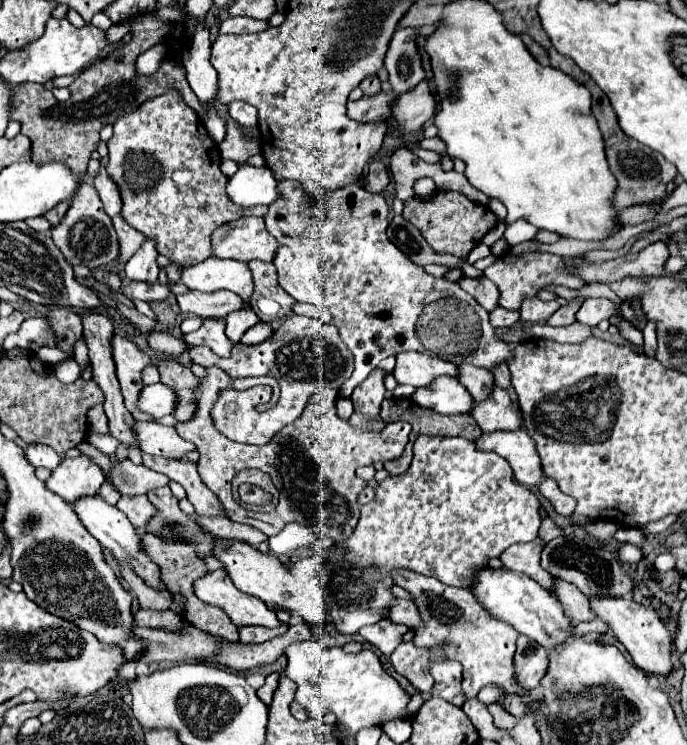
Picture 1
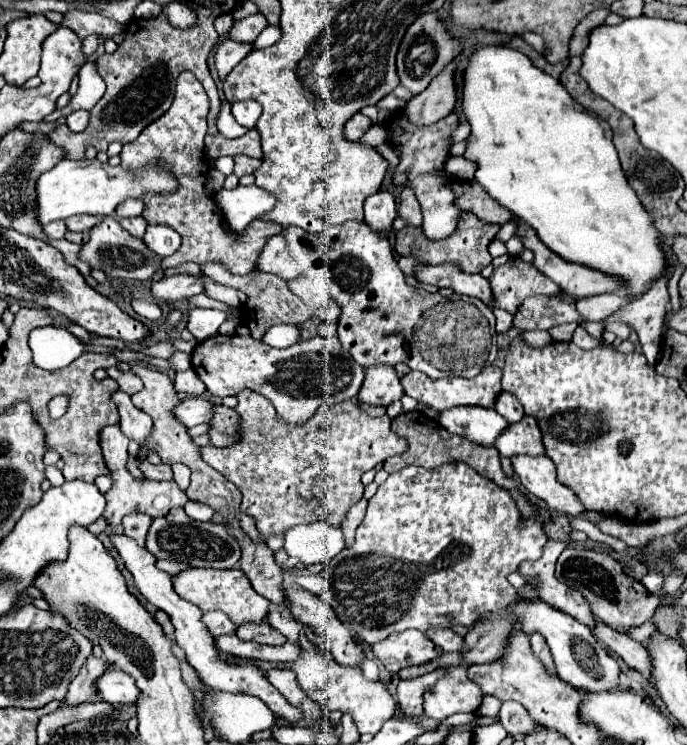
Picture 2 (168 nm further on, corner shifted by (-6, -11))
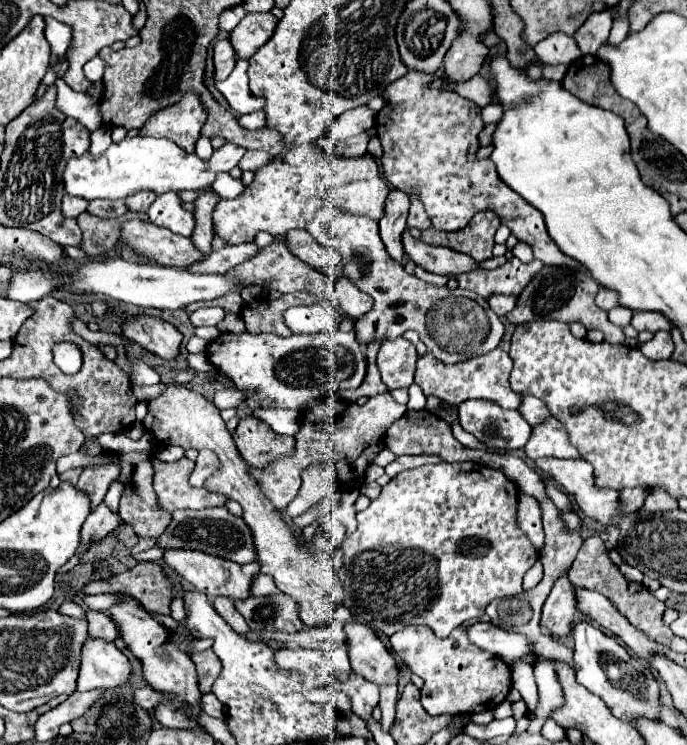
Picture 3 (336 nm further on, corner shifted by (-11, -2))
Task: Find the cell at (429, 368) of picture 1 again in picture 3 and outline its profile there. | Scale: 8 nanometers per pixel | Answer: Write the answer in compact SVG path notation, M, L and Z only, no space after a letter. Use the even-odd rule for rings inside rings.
M495 348L483 356L475 356L475 358L469 358L465 362L451 364L451 366L439 362L431 352L427 352L417 362L415 384L423 390L425 396L433 394L433 396L437 396L453 406L459 406L461 402L465 402L469 398L483 398L483 400L491 400L491 402L499 404L501 408L517 410L519 402L521 402L521 394L515 394L509 386L511 366L513 366L513 362L511 362L509 354L503 352L501 348Z

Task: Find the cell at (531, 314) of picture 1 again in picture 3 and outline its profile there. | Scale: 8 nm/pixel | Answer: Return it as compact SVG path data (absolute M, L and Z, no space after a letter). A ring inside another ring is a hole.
M543 266L535 278L523 288L517 298L517 306L505 314L511 324L525 324L531 320L561 320L561 322L581 322L587 330L601 330L605 334L605 342L623 344L625 334L623 328L609 322L607 312L595 304L595 296L599 292L599 284L589 276L585 268L567 268L567 266Z

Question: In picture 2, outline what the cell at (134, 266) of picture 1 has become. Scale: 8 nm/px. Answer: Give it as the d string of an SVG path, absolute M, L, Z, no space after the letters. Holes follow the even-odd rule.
M148 225L144 243L158 257L166 257L166 255L172 255L180 247L180 235L168 225Z

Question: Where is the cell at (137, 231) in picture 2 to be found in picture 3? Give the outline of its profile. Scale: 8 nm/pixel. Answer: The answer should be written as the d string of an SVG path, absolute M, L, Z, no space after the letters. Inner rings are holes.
M143 190L143 192L139 192L139 194L133 194L133 196L127 198L125 202L127 202L127 206L129 206L131 212L147 212L149 204L151 204L155 198L157 198L155 192Z

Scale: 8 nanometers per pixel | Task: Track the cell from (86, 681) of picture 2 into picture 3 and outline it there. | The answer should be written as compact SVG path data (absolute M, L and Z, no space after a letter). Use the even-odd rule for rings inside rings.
M87 610L87 622L89 622L89 634L91 636L97 636L97 638L103 638L103 640L109 640L109 642L115 640L117 628L105 612Z

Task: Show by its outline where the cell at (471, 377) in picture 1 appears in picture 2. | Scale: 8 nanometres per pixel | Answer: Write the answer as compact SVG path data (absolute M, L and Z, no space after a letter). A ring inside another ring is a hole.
M502 391L498 395L498 399L494 401L494 409L510 423L516 423L518 419L524 417L524 409L518 403L518 399L514 399L514 395L510 395L508 391Z

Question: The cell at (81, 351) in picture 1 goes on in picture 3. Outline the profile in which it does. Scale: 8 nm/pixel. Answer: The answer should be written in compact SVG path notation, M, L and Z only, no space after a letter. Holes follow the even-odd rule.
M190 353L187 357L187 362L190 368L196 370L197 372L209 372L214 370L214 366L207 359L205 353Z

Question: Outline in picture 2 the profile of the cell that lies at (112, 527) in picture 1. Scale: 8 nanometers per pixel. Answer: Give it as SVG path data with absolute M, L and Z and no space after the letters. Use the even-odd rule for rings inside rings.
M110 533L108 537L110 537L110 543L118 549L118 553L120 553L120 557L122 557L126 569L132 573L134 583L136 583L140 595L142 595L148 603L152 603L154 607L158 607L160 611L168 613L168 617L172 619L172 623L174 623L174 627L176 627L176 633L174 633L174 635L176 635L176 643L184 649L186 661L198 671L200 679L202 679L210 689L214 689L214 691L230 691L230 693L256 695L256 697L260 697L260 699L274 711L276 717L284 717L284 719L288 719L288 721L292 721L292 723L302 719L300 709L292 707L292 705L274 689L274 685L262 675L260 669L256 669L254 665L230 665L230 663L226 663L226 661L220 661L220 655L218 655L218 651L216 651L216 647L214 647L214 637L212 637L212 633L204 627L204 623L200 621L202 611L200 611L196 605L184 601L184 599L174 591L174 587L172 587L172 575L168 575L166 571L160 571L160 569L156 567L156 559L154 559L154 555L150 555L150 551L146 551L144 547L138 547L138 543L134 543L134 539L130 539L130 537L124 535L124 533Z

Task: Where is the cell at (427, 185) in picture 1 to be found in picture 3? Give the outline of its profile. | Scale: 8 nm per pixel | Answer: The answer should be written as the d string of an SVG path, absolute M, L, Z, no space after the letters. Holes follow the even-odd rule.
M439 68L435 74L409 70L403 78L399 78L399 82L387 86L383 92L385 106L377 114L375 130L383 146L381 164L385 164L385 178L393 188L399 190L401 182L413 184L413 192L419 194L433 228L437 230L461 230L477 212L493 210L501 218L501 224L505 224L519 242L529 244L535 258L543 264L571 268L579 266L555 246L547 234L543 214L539 214L539 210L535 210L529 202L523 202L523 198L519 198L519 194L515 194L497 176L495 164L491 160L477 160L477 136L485 128L481 108L457 92L429 86L433 80L443 78L443 74L443 68ZM401 154L405 156L401 158ZM461 154L467 154L467 158Z

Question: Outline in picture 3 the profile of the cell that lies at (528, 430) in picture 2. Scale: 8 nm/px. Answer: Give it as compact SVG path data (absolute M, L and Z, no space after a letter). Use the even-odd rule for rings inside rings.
M547 418L543 424L533 428L531 440L525 446L525 454L531 460L545 458L545 456L581 458L581 454L575 450L575 446L571 446L565 426L555 418Z

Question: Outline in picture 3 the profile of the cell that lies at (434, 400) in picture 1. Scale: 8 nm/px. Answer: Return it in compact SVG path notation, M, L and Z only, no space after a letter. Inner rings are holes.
M467 400L459 404L459 422L465 432L473 434L489 450L501 450L501 452L523 448L527 444L527 438L531 438L533 430L517 410L505 410L499 404L487 400Z

